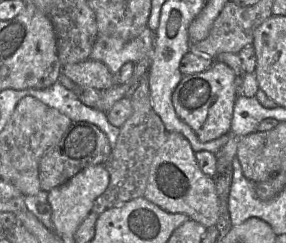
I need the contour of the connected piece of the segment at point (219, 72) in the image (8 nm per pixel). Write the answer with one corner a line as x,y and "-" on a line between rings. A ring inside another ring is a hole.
215,61
205,72
183,76
173,92
172,103
177,116
194,131
201,142
206,143
231,133
237,97
233,70

